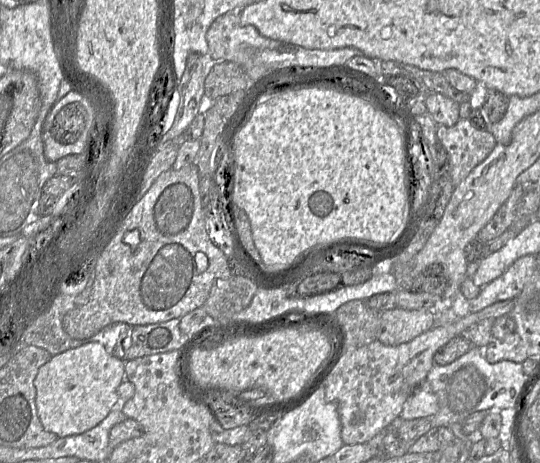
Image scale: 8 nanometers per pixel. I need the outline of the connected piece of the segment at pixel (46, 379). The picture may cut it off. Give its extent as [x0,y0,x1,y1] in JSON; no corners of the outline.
[35,342,125,437]

